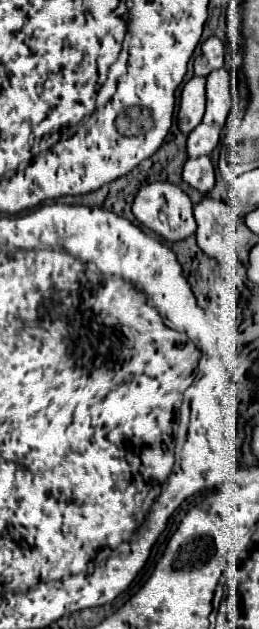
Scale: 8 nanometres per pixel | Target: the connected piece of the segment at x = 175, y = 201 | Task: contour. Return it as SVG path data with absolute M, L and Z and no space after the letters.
M155 182L155 184L141 188L139 194L135 196L135 202L133 202L133 214L143 226L157 232L161 238L165 238L169 242L185 240L187 236L195 234L193 204L181 188L177 188L175 184L169 184L169 182Z

